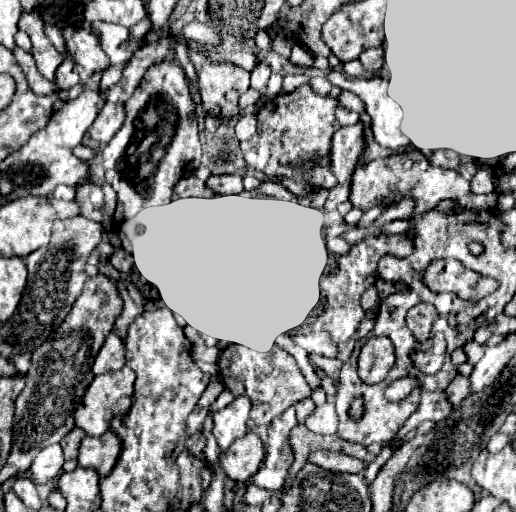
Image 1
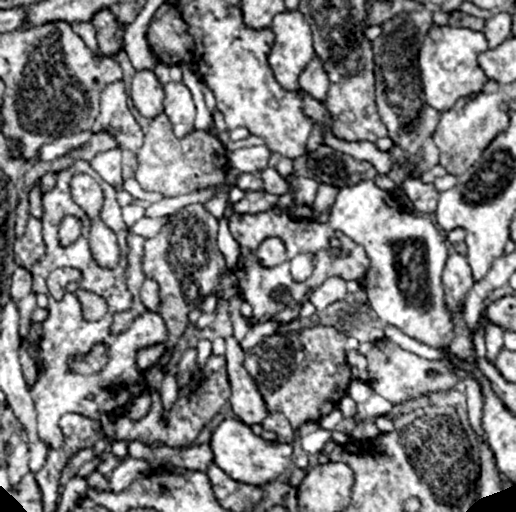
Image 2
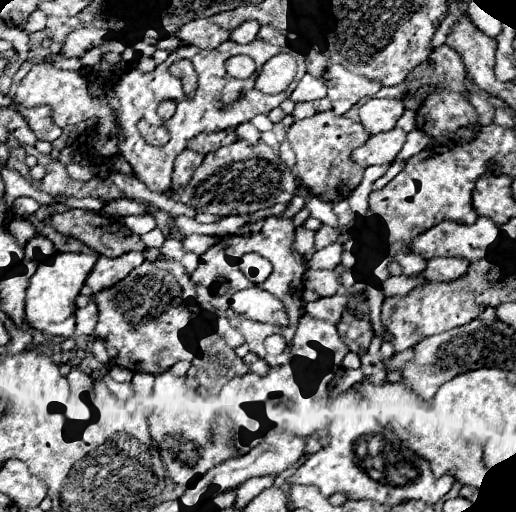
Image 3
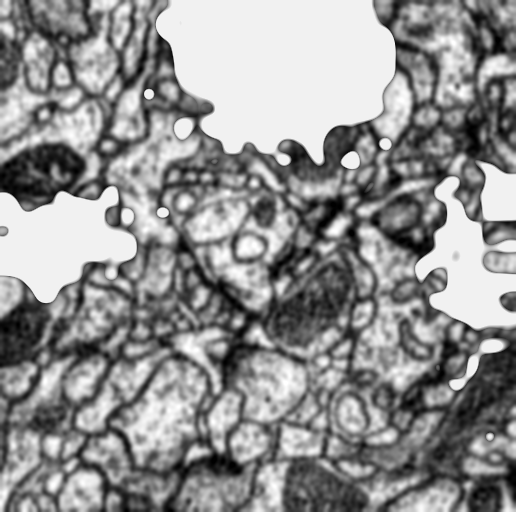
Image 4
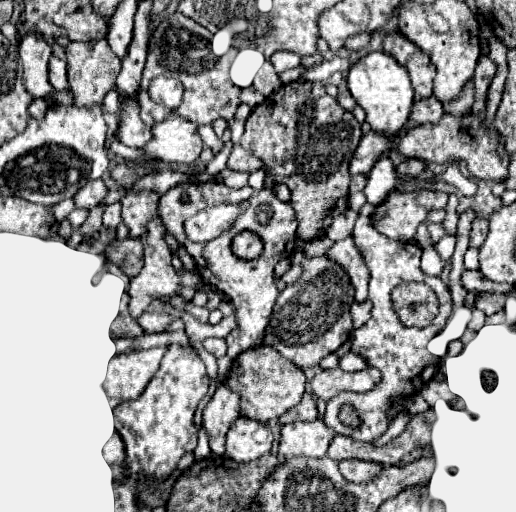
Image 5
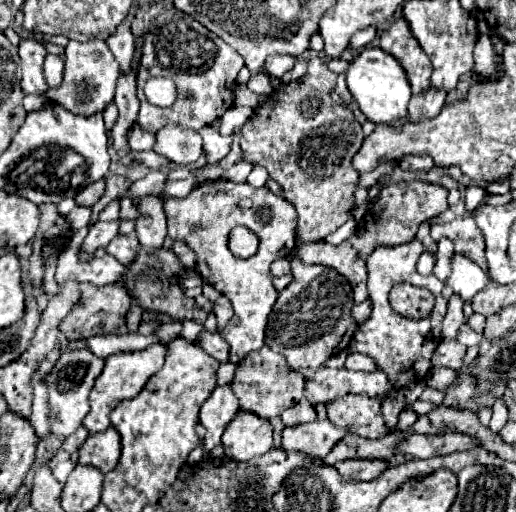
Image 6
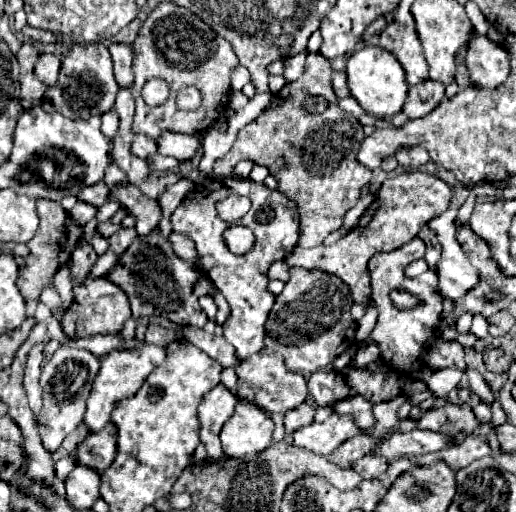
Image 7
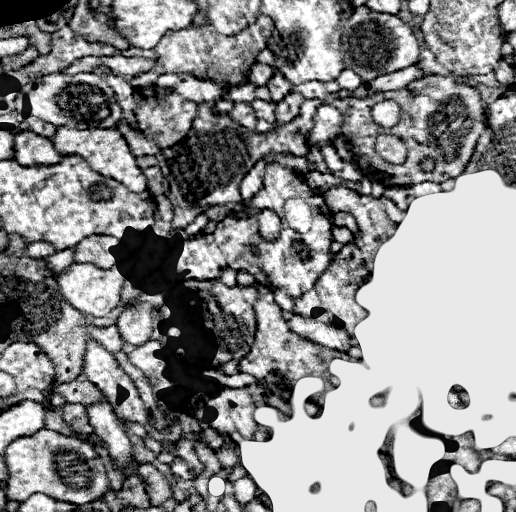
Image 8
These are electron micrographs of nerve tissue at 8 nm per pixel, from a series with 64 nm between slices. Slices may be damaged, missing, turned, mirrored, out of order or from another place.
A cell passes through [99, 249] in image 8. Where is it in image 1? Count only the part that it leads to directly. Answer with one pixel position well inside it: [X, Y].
[230, 423]

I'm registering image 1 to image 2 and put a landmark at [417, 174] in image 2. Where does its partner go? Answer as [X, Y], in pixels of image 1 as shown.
[82, 223]

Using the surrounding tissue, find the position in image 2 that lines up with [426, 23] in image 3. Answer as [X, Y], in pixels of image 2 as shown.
[71, 34]

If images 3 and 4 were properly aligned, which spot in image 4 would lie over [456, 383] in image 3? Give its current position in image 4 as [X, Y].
[19, 287]

